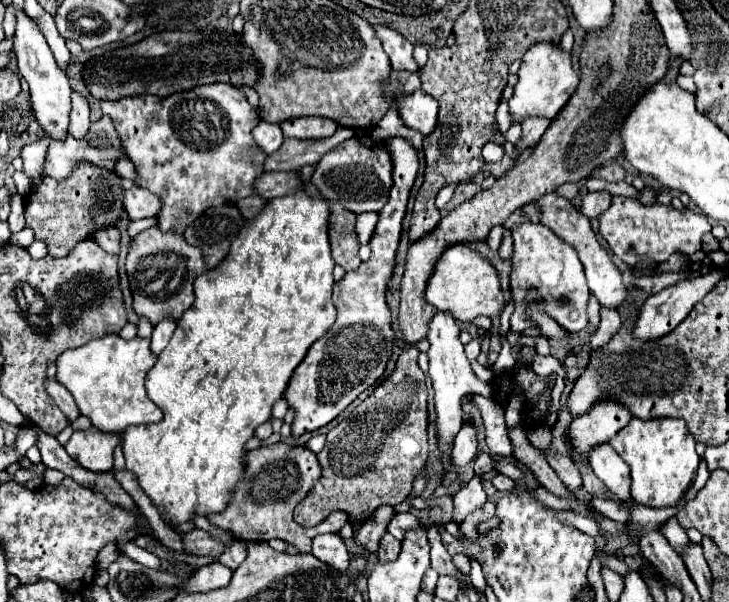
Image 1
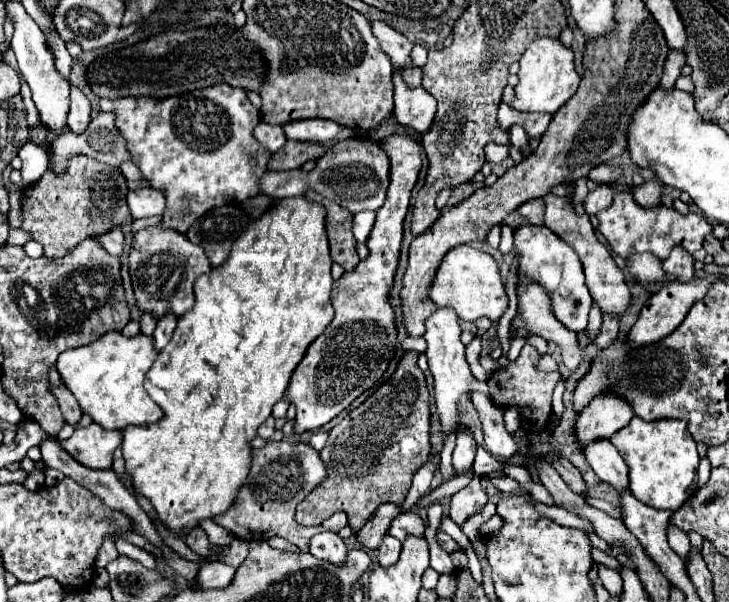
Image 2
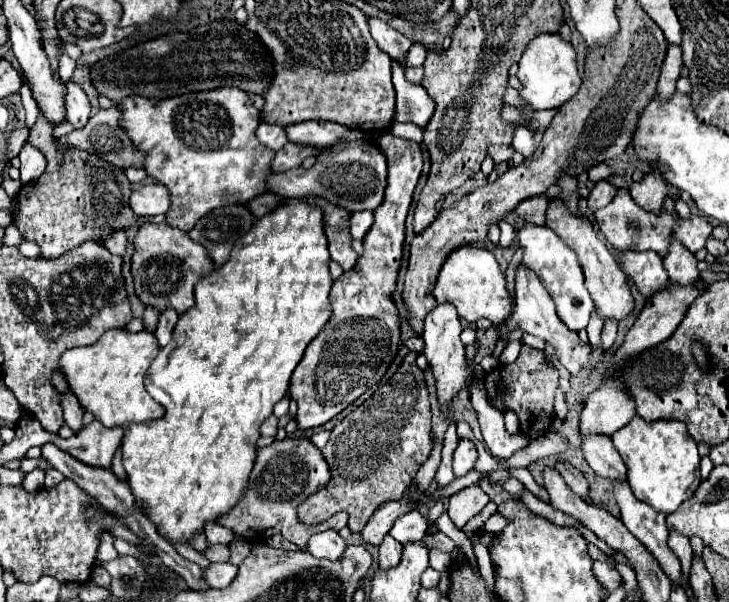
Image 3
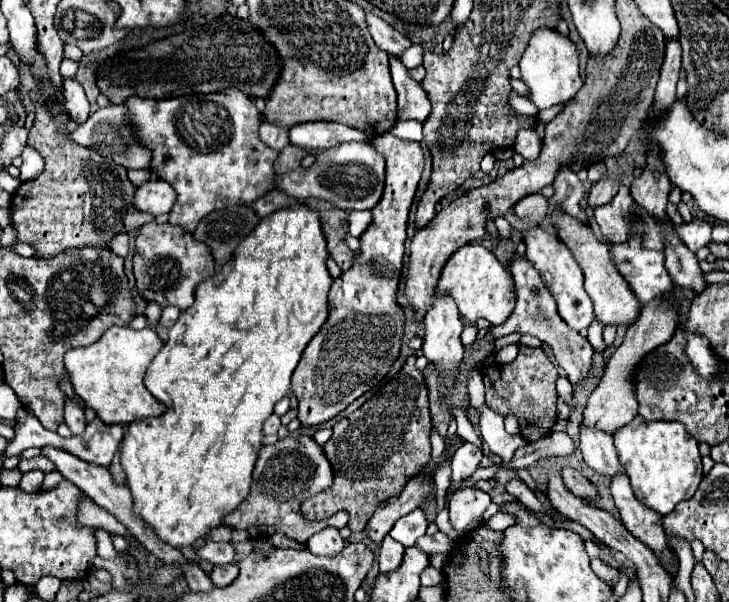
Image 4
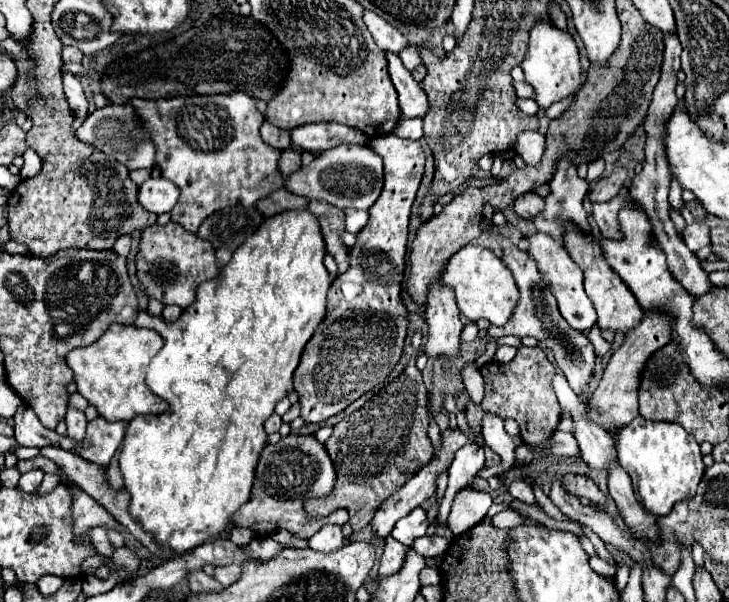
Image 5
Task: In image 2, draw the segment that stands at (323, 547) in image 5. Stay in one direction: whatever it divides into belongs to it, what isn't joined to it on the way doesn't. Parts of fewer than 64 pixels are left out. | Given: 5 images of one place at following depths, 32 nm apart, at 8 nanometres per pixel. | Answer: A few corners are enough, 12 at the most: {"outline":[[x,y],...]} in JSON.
{"outline":[[334,532],[310,540],[310,554],[344,566],[348,548]]}

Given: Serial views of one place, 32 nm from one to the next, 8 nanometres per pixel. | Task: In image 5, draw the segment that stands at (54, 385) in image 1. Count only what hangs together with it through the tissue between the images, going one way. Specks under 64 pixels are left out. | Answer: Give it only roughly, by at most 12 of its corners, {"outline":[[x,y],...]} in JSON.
{"outline":[[68,406],[68,436],[82,440],[86,416],[82,410]]}

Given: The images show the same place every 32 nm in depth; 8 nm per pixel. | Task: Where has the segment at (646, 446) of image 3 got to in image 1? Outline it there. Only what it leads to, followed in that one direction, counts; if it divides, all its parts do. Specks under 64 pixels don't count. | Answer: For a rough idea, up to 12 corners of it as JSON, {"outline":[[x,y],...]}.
{"outline":[[632,418],[610,446],[632,500],[676,504],[698,470],[682,418]]}

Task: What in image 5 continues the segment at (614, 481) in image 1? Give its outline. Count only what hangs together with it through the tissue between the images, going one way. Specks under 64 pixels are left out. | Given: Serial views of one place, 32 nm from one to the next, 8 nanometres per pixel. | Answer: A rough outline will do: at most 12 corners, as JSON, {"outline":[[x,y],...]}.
{"outline":[[564,374],[554,376],[560,406],[576,424],[582,460],[608,472],[616,464],[610,434],[590,424]]}

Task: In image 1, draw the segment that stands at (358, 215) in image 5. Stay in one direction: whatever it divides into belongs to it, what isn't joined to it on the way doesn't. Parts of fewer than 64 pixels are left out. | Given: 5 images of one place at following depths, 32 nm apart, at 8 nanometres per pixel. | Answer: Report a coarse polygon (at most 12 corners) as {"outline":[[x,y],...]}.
{"outline":[[364,212],[356,220],[360,244],[368,244],[378,214]]}

